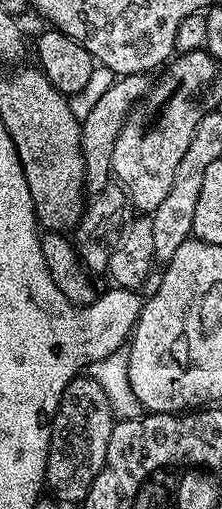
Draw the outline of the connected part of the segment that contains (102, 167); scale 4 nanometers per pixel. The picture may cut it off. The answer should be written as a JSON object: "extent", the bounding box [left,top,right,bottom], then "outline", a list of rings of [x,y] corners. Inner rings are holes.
{"extent":[80,74,150,196],"outline":[[[125,74],[117,77],[106,93],[98,99],[98,104],[90,108],[90,116],[80,123],[80,147],[84,157],[84,189],[95,196],[110,184],[112,174],[112,153],[118,140],[118,132],[124,127],[124,121],[130,117],[133,106],[143,99],[150,89],[148,74]],[[149,80],[149,82],[148,82]]]}

